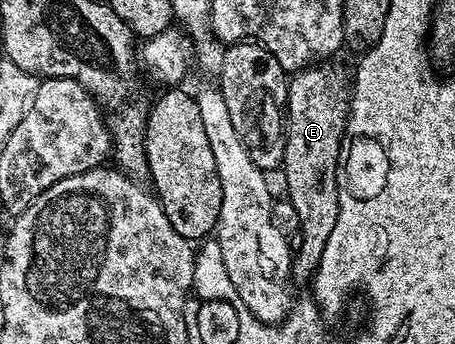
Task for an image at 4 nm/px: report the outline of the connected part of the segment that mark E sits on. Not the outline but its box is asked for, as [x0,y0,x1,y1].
[283,67,347,271]

